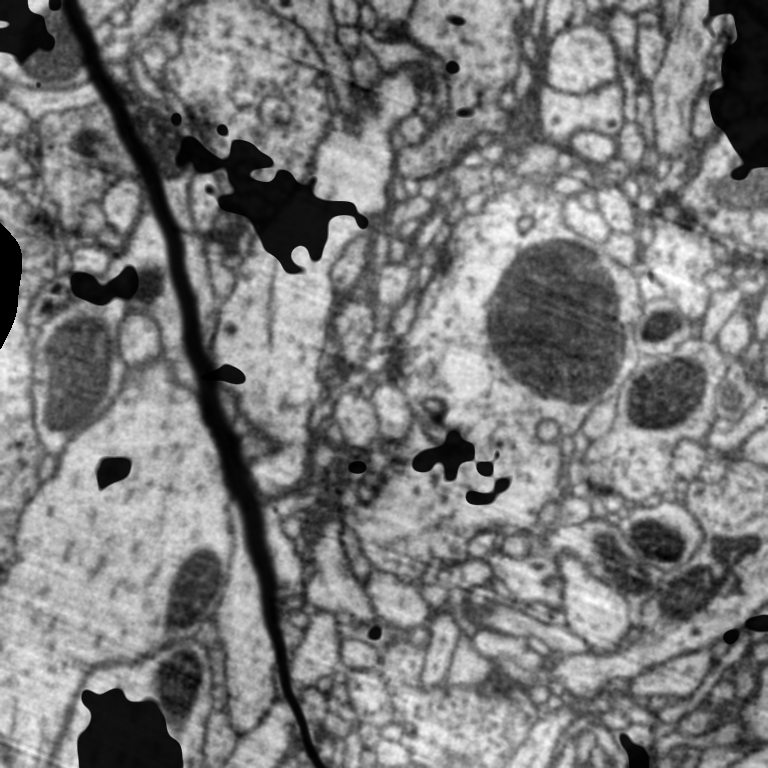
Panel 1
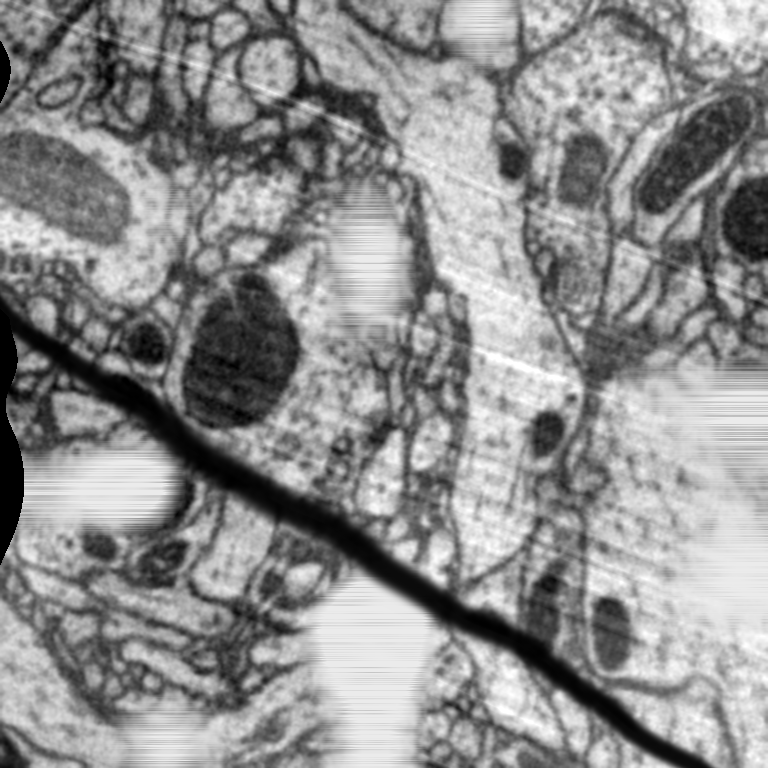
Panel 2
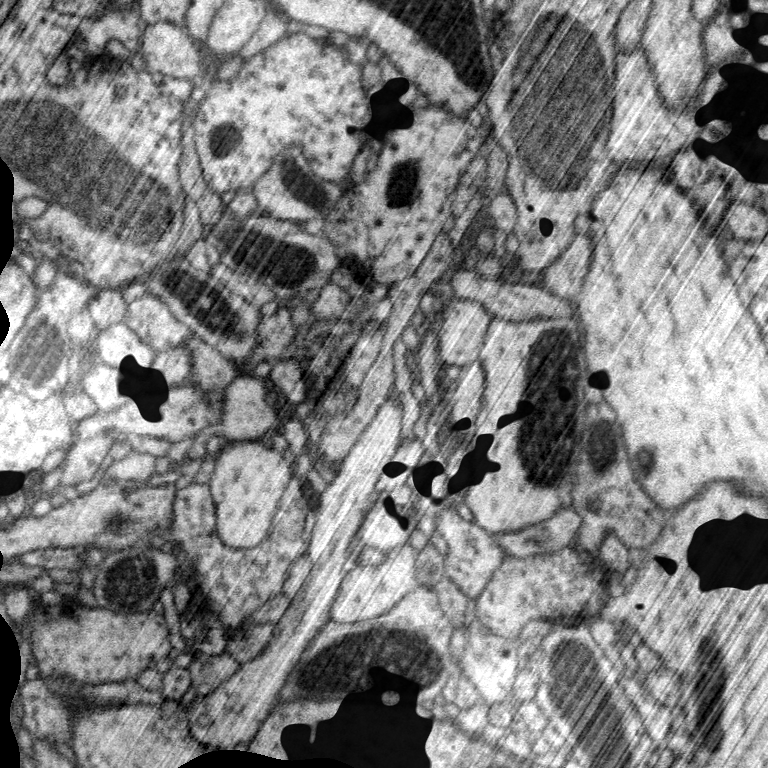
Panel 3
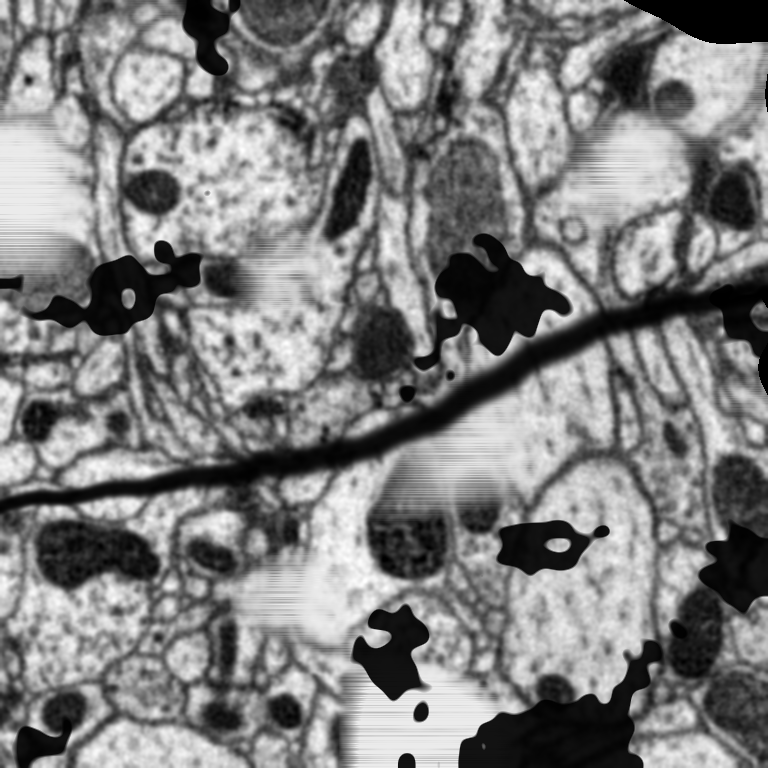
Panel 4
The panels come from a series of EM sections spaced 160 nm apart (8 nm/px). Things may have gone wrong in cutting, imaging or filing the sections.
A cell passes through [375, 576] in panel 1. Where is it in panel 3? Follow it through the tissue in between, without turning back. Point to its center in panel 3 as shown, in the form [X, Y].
[368, 591]

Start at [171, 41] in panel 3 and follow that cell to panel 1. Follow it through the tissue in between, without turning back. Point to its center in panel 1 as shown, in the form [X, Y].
[652, 43]

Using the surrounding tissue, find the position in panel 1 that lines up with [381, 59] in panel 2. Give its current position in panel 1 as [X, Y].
[464, 43]

